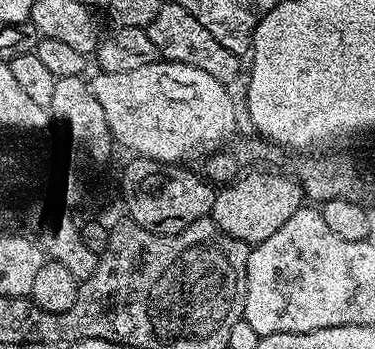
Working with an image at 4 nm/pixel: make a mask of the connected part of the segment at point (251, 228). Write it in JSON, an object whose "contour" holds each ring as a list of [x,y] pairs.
{"contour":[[[244,171],[238,179],[220,187],[215,193],[210,219],[225,234],[254,246],[265,242],[265,238],[277,234],[297,210],[304,207],[305,197],[299,181],[294,175],[282,176],[279,172]]]}

